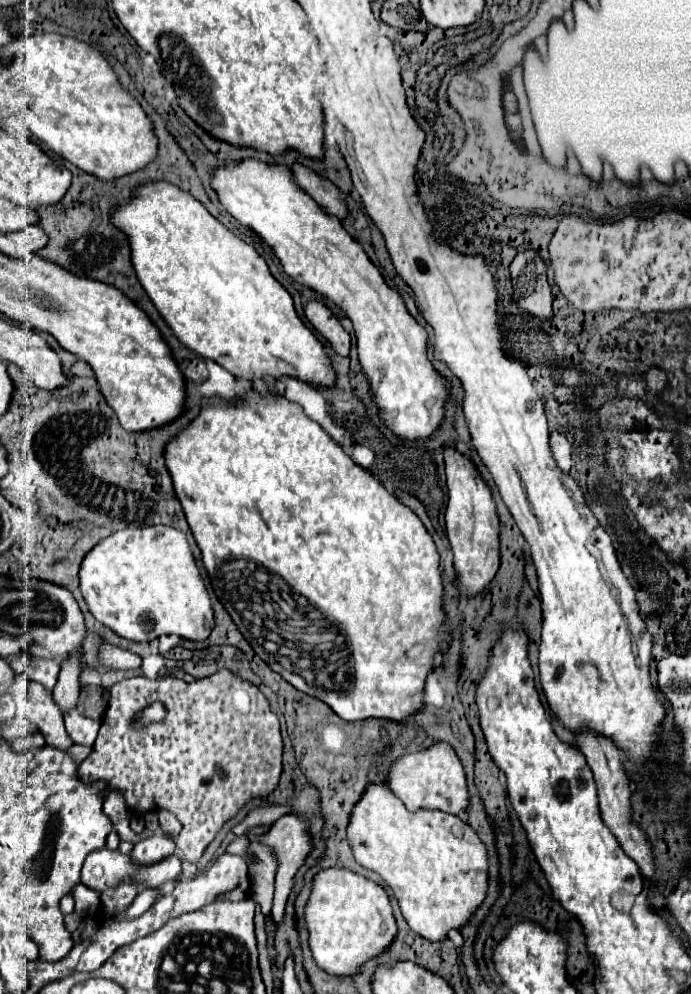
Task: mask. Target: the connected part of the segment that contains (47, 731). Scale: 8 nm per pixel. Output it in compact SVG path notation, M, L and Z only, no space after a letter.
M16 674L10 692L20 700L22 718L34 724L46 738L46 744L58 750L68 750L74 742L66 736L62 712L56 706L52 692L42 684L28 680L24 674Z

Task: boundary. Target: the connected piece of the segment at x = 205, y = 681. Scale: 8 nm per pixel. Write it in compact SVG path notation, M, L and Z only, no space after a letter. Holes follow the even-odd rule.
M218 670L212 676L184 682L178 678L128 678L112 686L110 704L102 718L100 734L92 754L80 764L82 782L106 780L106 794L116 788L122 792L130 810L140 814L148 810L170 810L182 824L176 836L178 852L188 862L198 862L216 832L254 796L266 796L276 790L282 772L282 736L278 716L270 712L266 696L252 684L232 674ZM152 702L162 702L166 716L162 722L134 728L140 712Z

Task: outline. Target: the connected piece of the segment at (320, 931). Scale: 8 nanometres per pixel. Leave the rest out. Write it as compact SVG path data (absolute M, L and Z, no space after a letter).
M344 868L322 870L306 904L310 950L316 964L332 976L354 976L370 958L382 954L398 934L388 894L382 886Z

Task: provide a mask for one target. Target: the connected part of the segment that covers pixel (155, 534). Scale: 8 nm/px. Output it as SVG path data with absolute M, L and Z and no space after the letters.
M170 526L126 528L94 546L80 566L80 590L92 616L114 630L118 636L132 642L150 642L164 634L176 634L186 640L202 642L214 626L214 610L206 592L204 580L192 556L186 536Z

